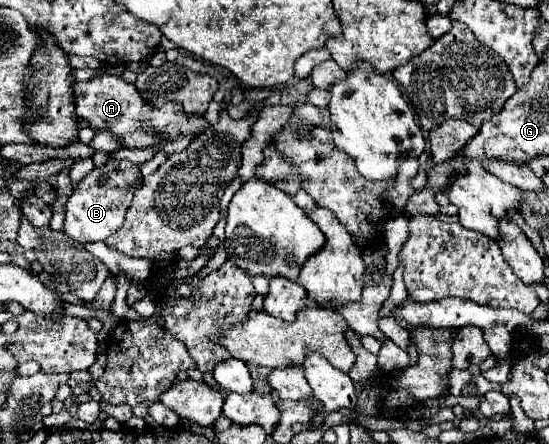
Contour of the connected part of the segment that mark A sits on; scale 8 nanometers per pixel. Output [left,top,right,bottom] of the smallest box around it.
[73,75,211,149]

